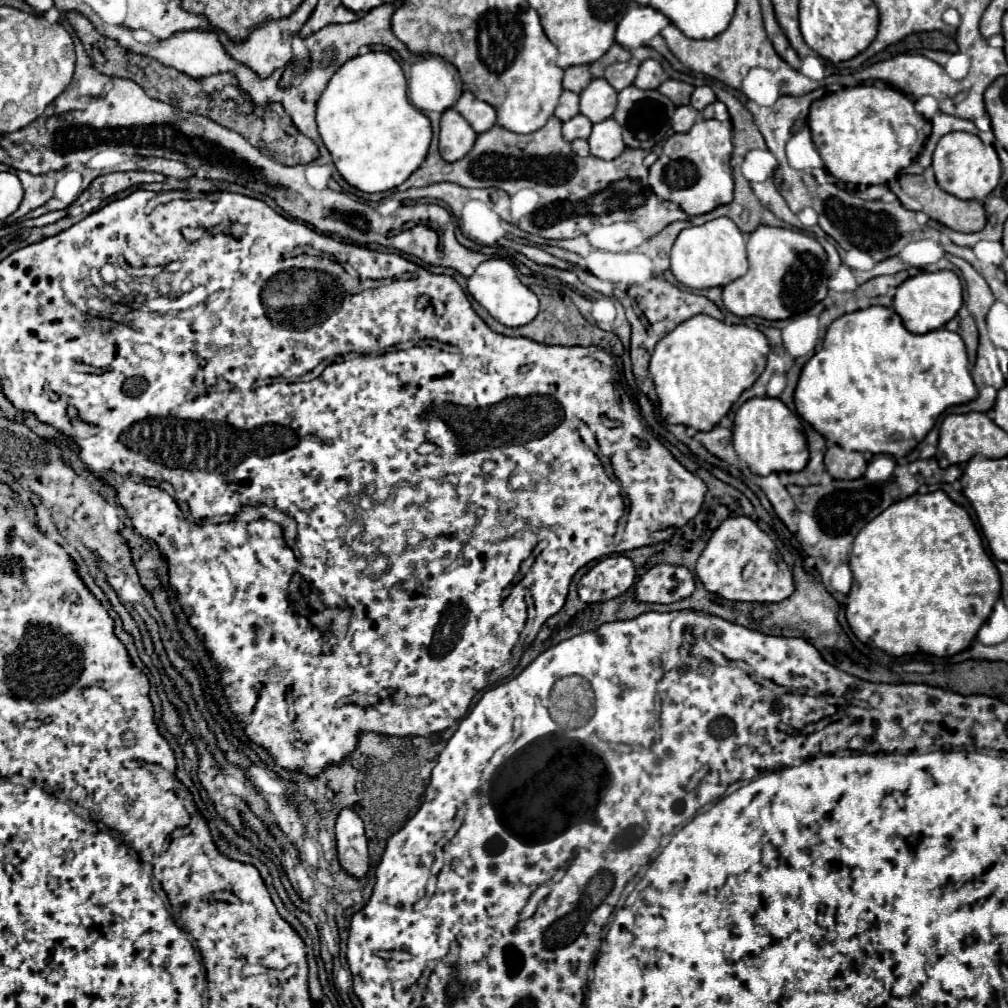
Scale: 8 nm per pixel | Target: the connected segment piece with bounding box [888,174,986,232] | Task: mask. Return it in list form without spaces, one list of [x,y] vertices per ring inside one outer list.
[[[900,174],[888,186],[898,196],[898,200],[904,204],[906,210],[920,210],[920,212],[928,214],[932,220],[936,220],[936,222],[952,228],[952,230],[958,230],[958,232],[978,232],[986,224],[986,214],[984,214],[982,202],[978,202],[978,200],[960,200],[960,198],[944,192],[936,184],[934,186],[928,184],[928,180],[924,176]]]

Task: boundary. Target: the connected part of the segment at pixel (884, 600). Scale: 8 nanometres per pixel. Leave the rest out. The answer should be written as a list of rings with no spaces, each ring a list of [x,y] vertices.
[[[942,490],[912,494],[898,500],[868,522],[854,540],[850,570],[854,582],[846,602],[848,624],[864,644],[878,648],[888,656],[914,652],[954,656],[966,650],[1000,598],[1000,574],[984,550],[977,526],[968,512],[952,502]]]

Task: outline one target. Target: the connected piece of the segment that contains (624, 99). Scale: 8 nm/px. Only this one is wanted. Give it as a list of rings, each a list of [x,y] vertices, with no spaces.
[[[628,86],[618,94],[618,108],[614,112],[614,120],[624,130],[624,144],[628,148],[654,148],[660,144],[670,132],[670,116],[674,114],[676,106],[670,98],[660,94],[658,90],[640,90],[636,86]]]

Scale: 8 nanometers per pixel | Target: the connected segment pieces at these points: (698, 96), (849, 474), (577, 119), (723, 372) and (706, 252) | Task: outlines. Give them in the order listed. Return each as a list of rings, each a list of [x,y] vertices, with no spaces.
[[[700,86],[700,88],[696,88],[696,90],[692,92],[690,104],[692,104],[696,110],[704,110],[704,108],[706,108],[708,104],[712,104],[712,102],[716,102],[716,96],[714,96],[714,92],[712,92],[710,86]]]
[[[830,446],[824,458],[826,470],[838,480],[856,480],[866,472],[866,458],[860,452],[846,452],[840,446]]]
[[[582,114],[574,116],[572,120],[564,122],[564,126],[562,126],[562,134],[568,142],[572,142],[576,138],[588,138],[590,132],[592,132],[592,122]]]
[[[698,314],[682,322],[676,330],[672,330],[656,344],[652,354],[652,380],[658,394],[662,418],[668,424],[684,424],[702,432],[712,430],[728,414],[728,410],[740,398],[740,394],[748,390],[762,374],[768,352],[770,346],[766,336],[760,330],[752,330],[744,324],[728,326],[706,314]]]
[[[716,218],[702,226],[690,226],[682,230],[672,246],[670,262],[674,278],[688,288],[702,290],[712,286],[726,286],[732,280],[744,276],[748,270],[746,242],[742,238],[742,232],[730,218]]]

